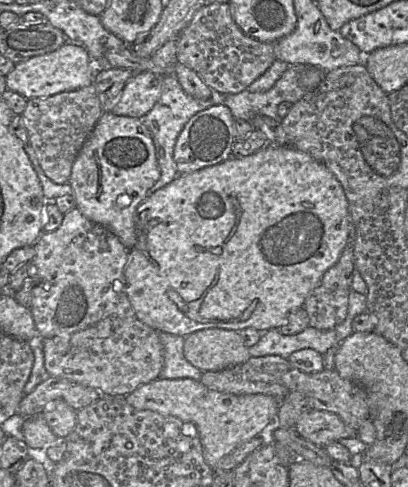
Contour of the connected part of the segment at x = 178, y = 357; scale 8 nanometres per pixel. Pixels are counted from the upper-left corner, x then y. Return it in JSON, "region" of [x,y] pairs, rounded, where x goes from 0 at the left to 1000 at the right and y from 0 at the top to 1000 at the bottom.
{"region":[[[387,682],[387,688],[402,715],[404,737],[390,776],[488,780],[498,764],[451,731],[453,692],[404,682]]]}

